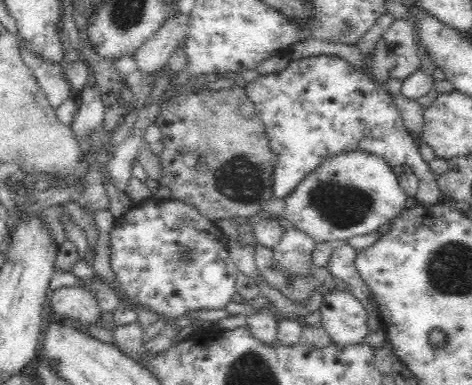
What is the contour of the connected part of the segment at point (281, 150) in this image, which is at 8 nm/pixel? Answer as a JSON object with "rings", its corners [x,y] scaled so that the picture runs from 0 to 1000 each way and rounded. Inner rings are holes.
{"rings":[[[674,143],[661,145],[653,151],[638,151],[631,156],[604,156],[597,161],[597,169],[591,179],[591,187],[583,192],[568,195],[551,195],[549,203],[542,203],[538,213],[530,213],[521,218],[519,236],[528,249],[528,257],[538,268],[542,278],[542,296],[549,301],[549,309],[561,322],[561,340],[566,356],[570,358],[570,377],[578,395],[578,416],[581,416],[581,442],[578,442],[578,509],[585,514],[604,517],[625,488],[633,473],[640,473],[640,465],[657,452],[663,442],[669,442],[678,423],[684,416],[691,416],[695,408],[731,397],[737,392],[771,392],[778,397],[794,400],[805,410],[814,413],[828,434],[835,431],[867,431],[873,447],[888,462],[890,468],[890,506],[881,509],[879,517],[890,530],[919,530],[919,525],[930,525],[930,509],[934,496],[930,494],[930,483],[926,481],[926,470],[922,468],[922,455],[911,444],[907,423],[903,423],[894,408],[890,408],[890,395],[886,392],[886,379],[881,369],[877,369],[875,356],[867,345],[867,338],[860,332],[835,262],[831,262],[831,252],[818,242],[816,229],[801,223],[778,192],[771,192],[767,182],[756,179],[754,174],[742,169],[739,161],[733,161],[727,151],[720,151],[712,143]]]}

